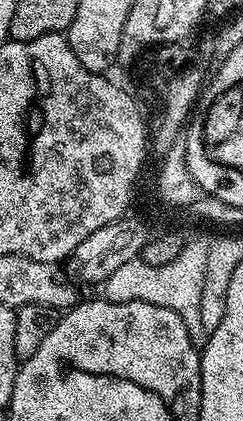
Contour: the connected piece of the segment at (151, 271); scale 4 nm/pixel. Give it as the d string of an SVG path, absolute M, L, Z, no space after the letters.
M189 239L184 245L182 254L178 254L178 258L174 258L174 262L166 262L166 266L150 266L145 260L139 258L118 266L118 270L114 270L114 274L110 274L110 278L104 280L102 285L103 299L110 302L141 300L142 302L154 302L154 306L166 306L166 310L174 310L174 314L178 314L178 318L182 318L182 322L186 322L186 330L190 334L192 341L197 346L203 345L206 333L202 326L202 309L199 308L199 305L202 303L202 278L206 274L208 246L209 241L207 239Z

